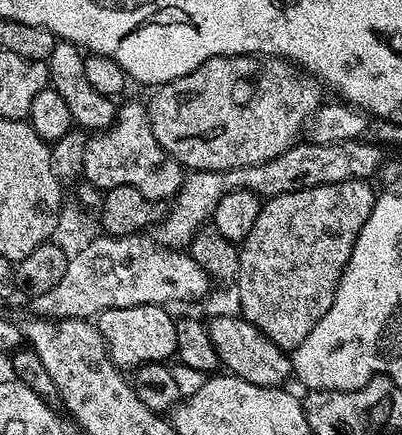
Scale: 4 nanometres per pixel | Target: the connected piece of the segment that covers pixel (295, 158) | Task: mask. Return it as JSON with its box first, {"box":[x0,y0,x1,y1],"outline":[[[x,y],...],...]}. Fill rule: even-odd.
{"box":[155,138,386,249],"outline":[[[362,138],[338,144],[298,142],[279,154],[279,158],[271,158],[271,162],[263,162],[259,166],[243,166],[226,172],[190,171],[182,182],[181,189],[173,197],[164,220],[156,225],[155,240],[162,248],[184,249],[191,244],[193,236],[202,225],[212,217],[215,206],[219,206],[219,198],[236,188],[247,188],[262,198],[268,198],[335,182],[369,180],[380,170],[386,149],[380,143],[368,144],[367,141],[368,139]]]}

